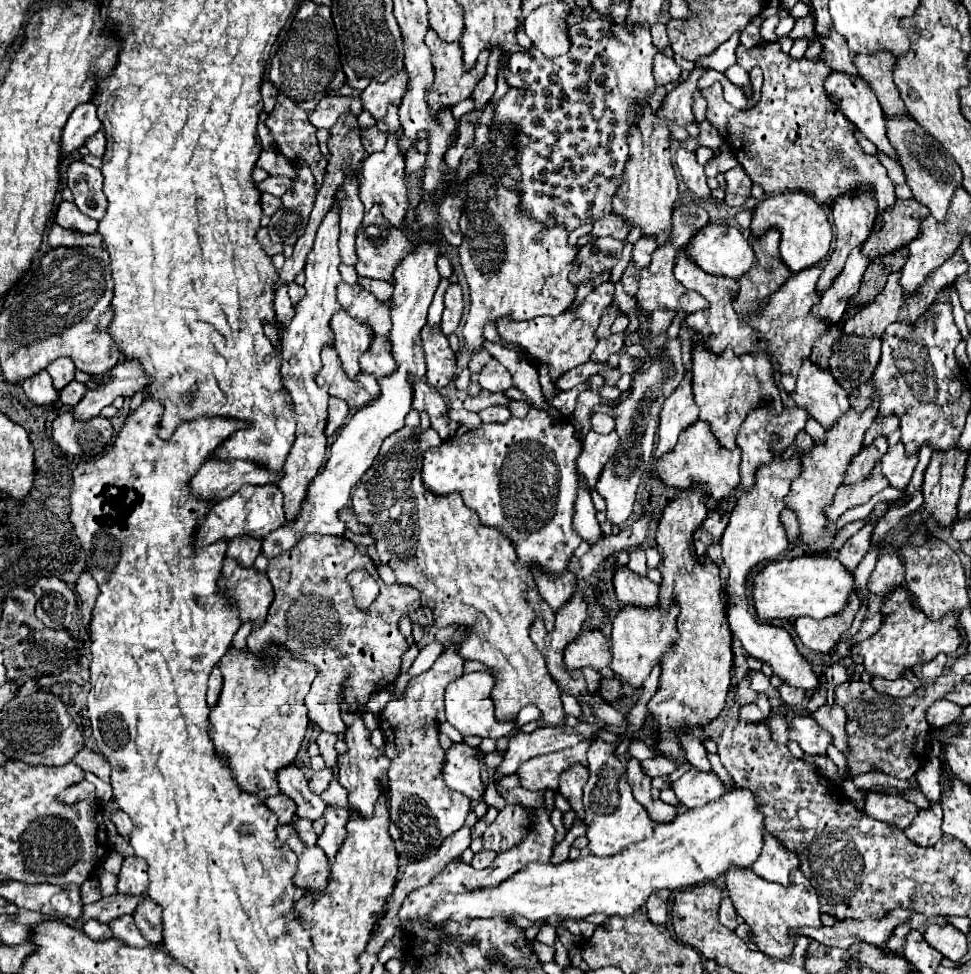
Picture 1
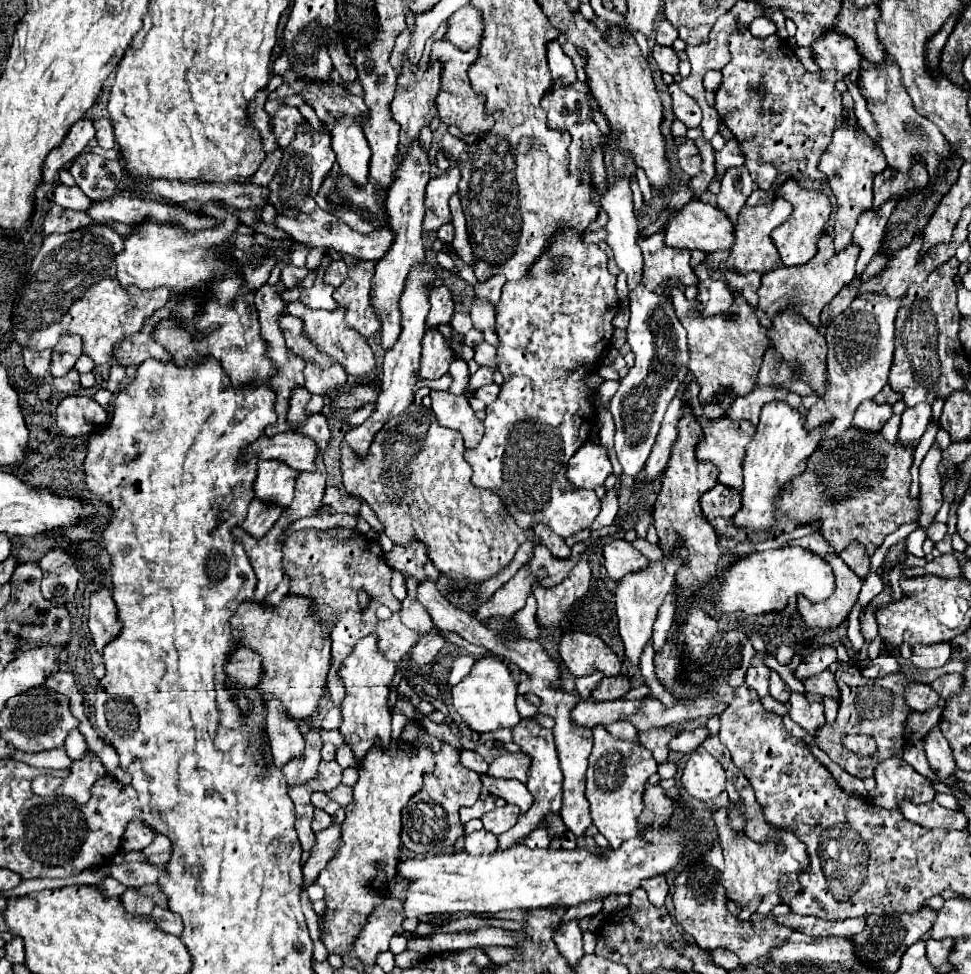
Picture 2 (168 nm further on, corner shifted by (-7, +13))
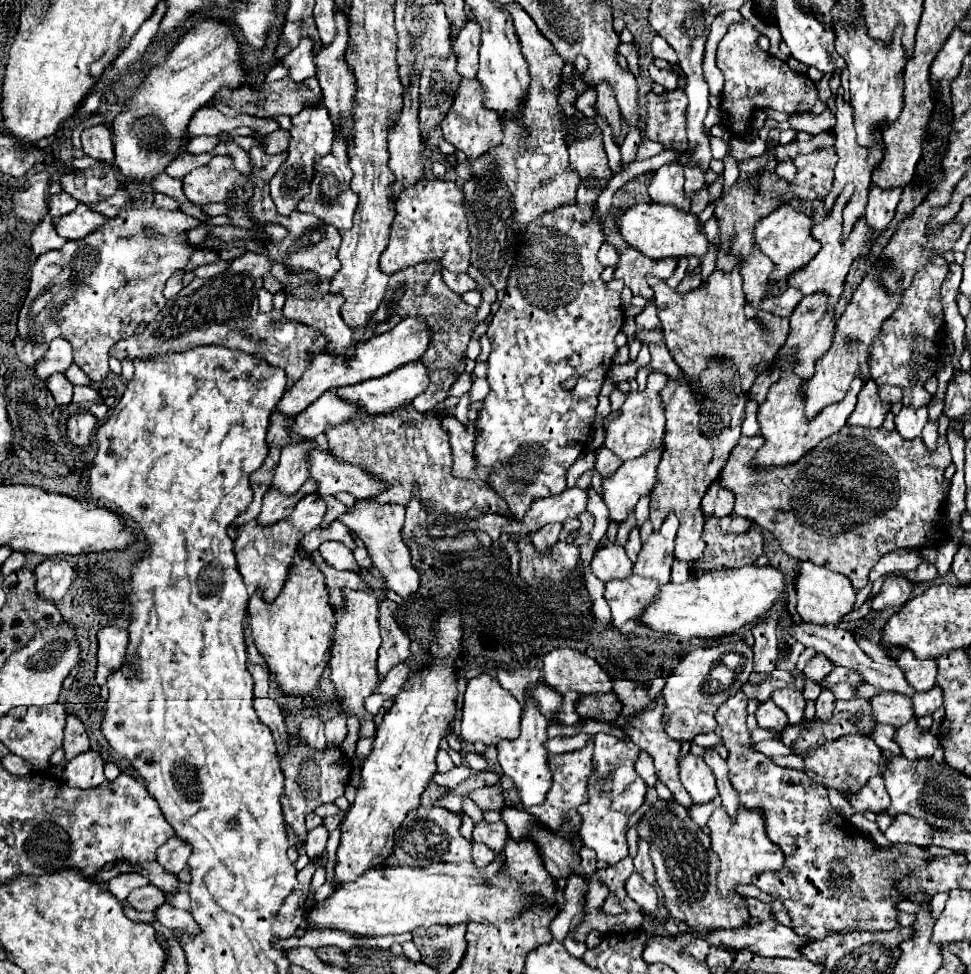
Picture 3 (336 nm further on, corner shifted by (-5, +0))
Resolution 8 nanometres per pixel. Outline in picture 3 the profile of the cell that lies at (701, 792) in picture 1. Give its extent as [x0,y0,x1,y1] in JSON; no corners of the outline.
[679,754,719,804]

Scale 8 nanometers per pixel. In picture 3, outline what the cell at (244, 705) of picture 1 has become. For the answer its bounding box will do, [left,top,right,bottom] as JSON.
[249,556,335,694]

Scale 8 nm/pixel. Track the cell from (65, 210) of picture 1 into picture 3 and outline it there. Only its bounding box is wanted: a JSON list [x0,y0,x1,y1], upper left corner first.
[49,192,77,218]

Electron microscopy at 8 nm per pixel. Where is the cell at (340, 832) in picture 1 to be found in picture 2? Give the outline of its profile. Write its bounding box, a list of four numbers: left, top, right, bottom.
[303,825,341,889]

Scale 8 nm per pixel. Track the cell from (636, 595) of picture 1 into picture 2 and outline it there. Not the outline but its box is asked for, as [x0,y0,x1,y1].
[603,539,649,581]

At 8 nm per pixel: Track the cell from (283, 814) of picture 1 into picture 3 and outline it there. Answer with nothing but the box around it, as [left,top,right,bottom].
[299,718,327,750]

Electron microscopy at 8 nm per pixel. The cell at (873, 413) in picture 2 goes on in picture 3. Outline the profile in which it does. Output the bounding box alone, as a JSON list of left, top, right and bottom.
[847,380,891,428]

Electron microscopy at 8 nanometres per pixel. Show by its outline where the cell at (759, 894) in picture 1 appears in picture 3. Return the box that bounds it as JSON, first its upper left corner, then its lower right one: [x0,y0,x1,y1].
[707,806,785,896]

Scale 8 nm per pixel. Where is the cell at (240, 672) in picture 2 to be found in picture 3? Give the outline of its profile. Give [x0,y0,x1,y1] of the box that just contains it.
[249,666,269,698]

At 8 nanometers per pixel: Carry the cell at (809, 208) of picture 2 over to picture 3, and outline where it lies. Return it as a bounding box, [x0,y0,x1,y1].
[755,204,821,296]

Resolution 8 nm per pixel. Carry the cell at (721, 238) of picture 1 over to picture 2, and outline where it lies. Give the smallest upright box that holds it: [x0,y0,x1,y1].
[661,199,735,253]

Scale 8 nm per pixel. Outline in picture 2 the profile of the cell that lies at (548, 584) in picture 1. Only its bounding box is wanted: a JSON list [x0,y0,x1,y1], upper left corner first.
[533,523,571,557]

